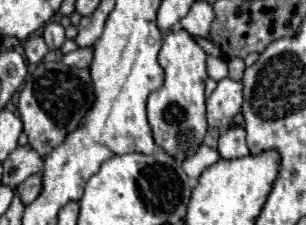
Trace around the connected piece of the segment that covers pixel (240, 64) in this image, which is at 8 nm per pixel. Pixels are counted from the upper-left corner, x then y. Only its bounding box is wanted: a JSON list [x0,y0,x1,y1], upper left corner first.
[229,58,245,80]

